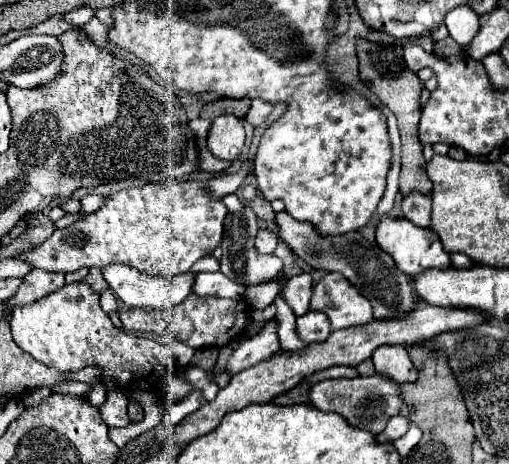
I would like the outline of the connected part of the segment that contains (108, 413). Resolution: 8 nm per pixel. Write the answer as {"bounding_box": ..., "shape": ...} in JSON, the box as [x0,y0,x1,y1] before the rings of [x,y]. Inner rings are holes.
{"bounding_box":[100,389,132,427],"shape":[[[112,389],[110,393],[106,393],[106,401],[100,407],[100,415],[108,427],[126,427],[132,423],[126,405],[128,397],[120,389]]]}

